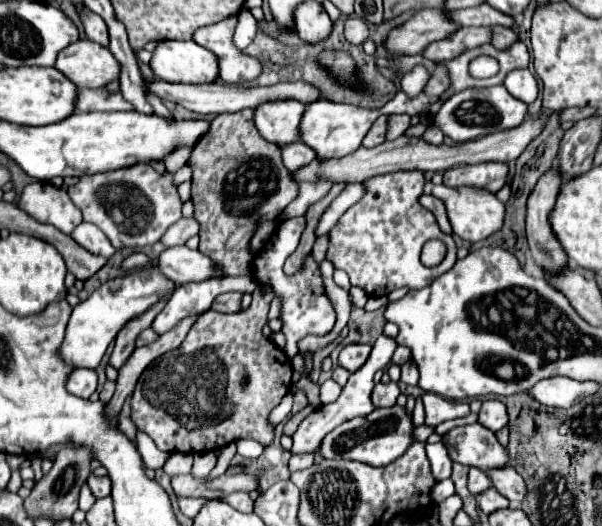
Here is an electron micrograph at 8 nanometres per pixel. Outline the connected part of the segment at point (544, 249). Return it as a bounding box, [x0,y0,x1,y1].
[526,167,568,273]

